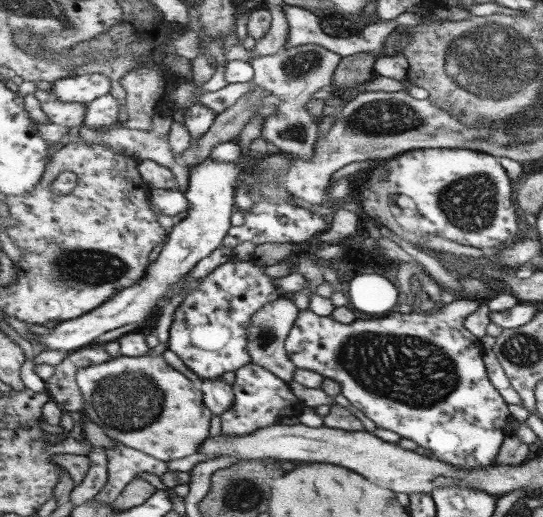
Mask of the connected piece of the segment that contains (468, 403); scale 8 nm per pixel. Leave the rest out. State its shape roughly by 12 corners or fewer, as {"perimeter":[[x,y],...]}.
{"perimeter":[[299,311],[298,368],[433,458],[493,465],[513,418],[466,327]]}

